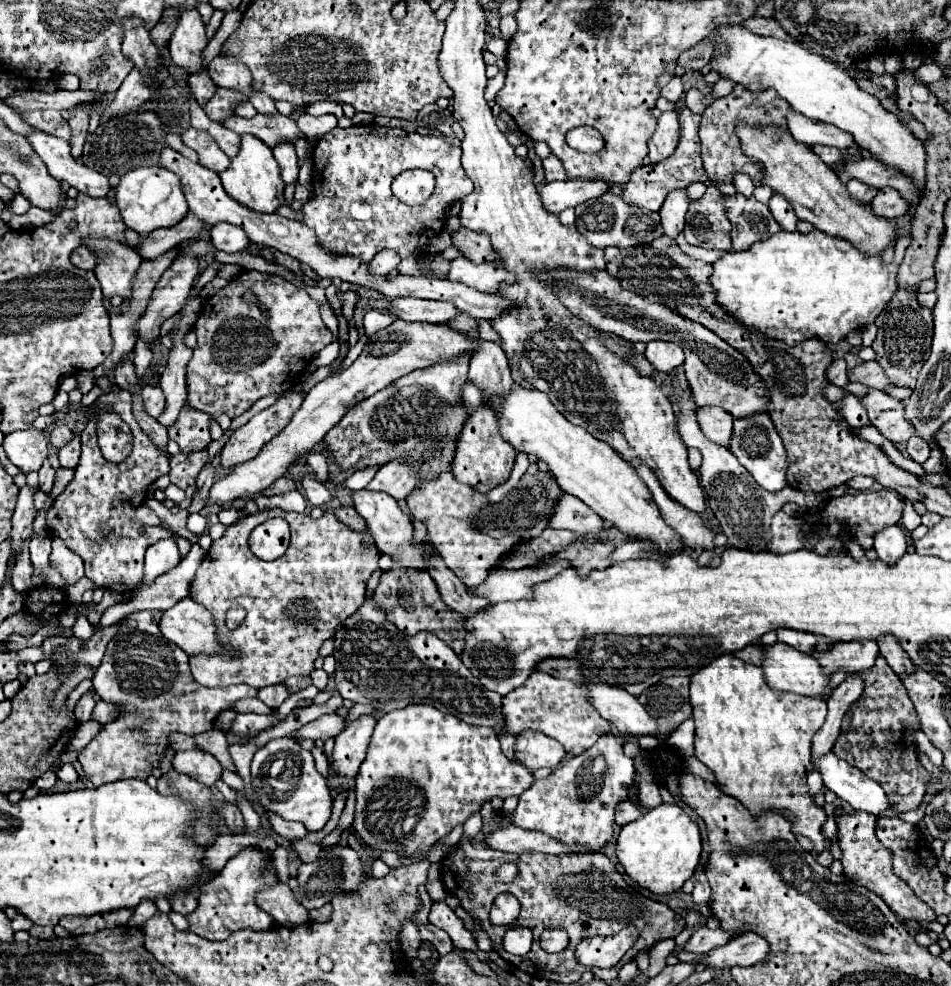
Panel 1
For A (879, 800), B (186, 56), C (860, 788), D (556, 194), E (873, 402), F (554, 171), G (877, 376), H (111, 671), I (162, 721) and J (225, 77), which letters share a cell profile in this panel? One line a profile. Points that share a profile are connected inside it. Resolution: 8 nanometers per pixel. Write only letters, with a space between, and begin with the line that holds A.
A C
B
D
E
F
G
H I
J

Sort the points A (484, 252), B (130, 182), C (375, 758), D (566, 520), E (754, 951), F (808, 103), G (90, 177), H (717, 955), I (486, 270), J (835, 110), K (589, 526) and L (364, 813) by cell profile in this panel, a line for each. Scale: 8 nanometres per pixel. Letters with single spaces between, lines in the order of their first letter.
A
B
C L
D K
E H
F J
G
I

